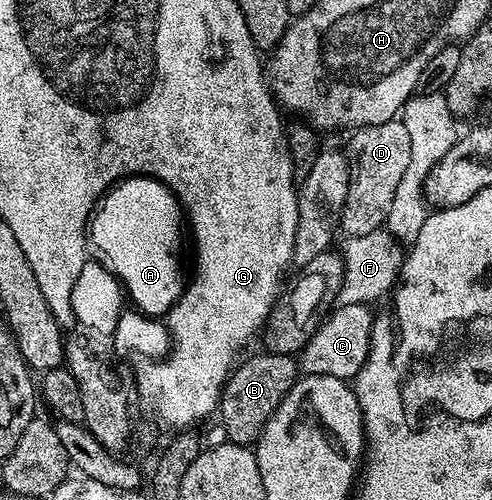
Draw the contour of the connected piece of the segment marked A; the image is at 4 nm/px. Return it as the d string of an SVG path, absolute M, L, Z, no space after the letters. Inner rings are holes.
M129 177L118 182L102 198L94 211L89 228L91 244L98 247L106 257L105 262L121 283L127 296L134 301L133 306L148 316L162 317L169 313L185 289L182 281L180 251L182 249L182 229L184 233L184 213L166 185L151 177Z

